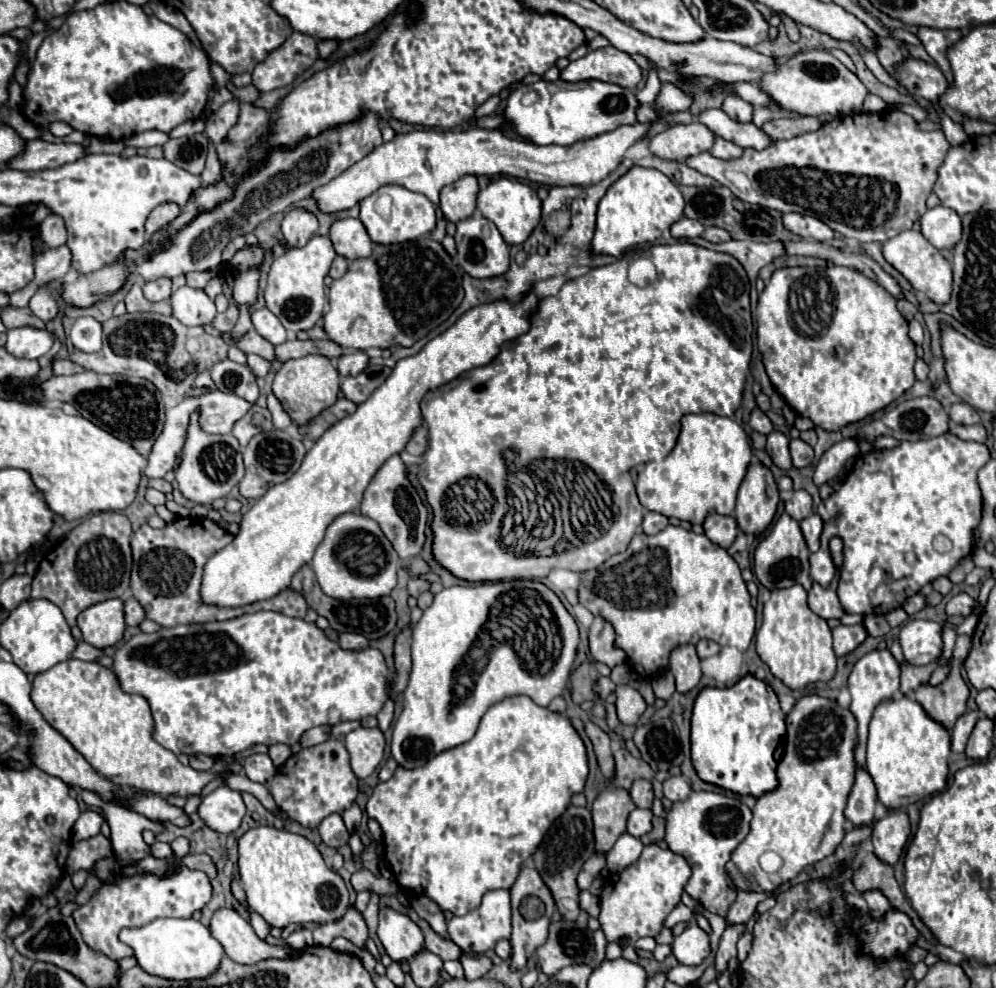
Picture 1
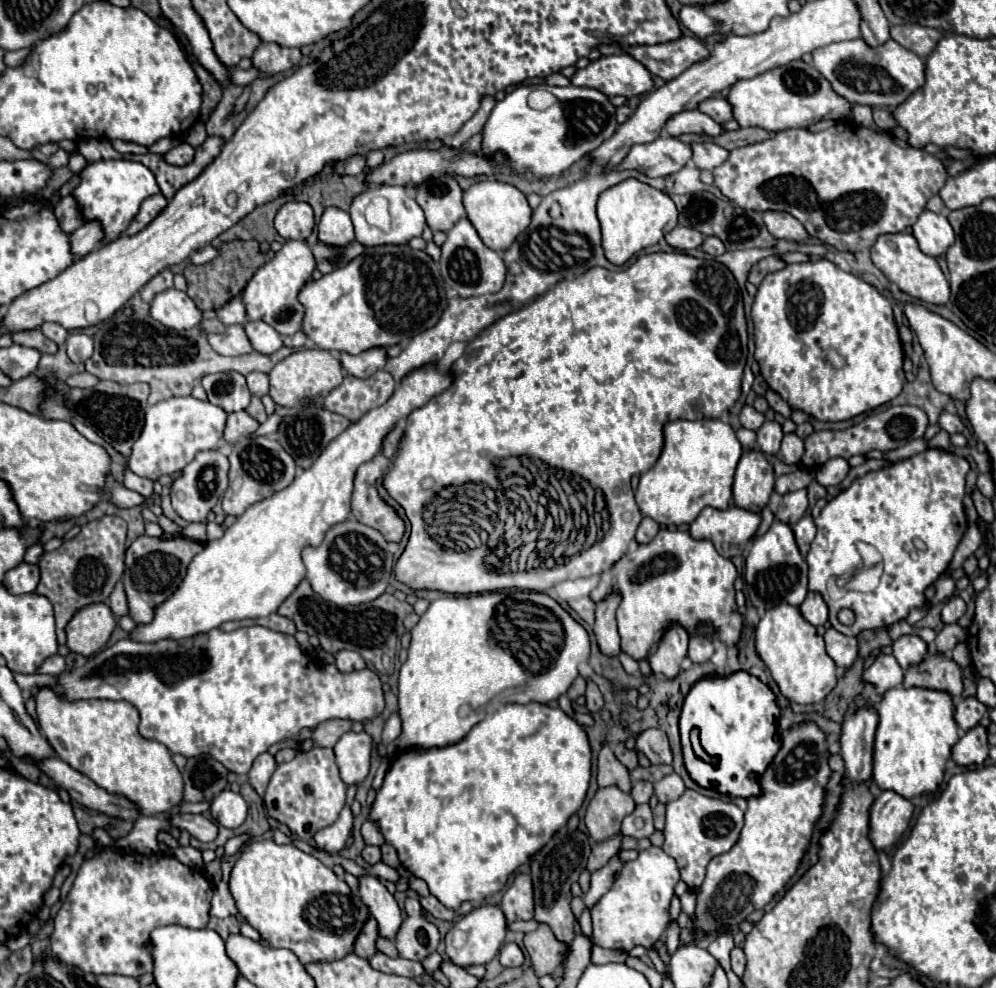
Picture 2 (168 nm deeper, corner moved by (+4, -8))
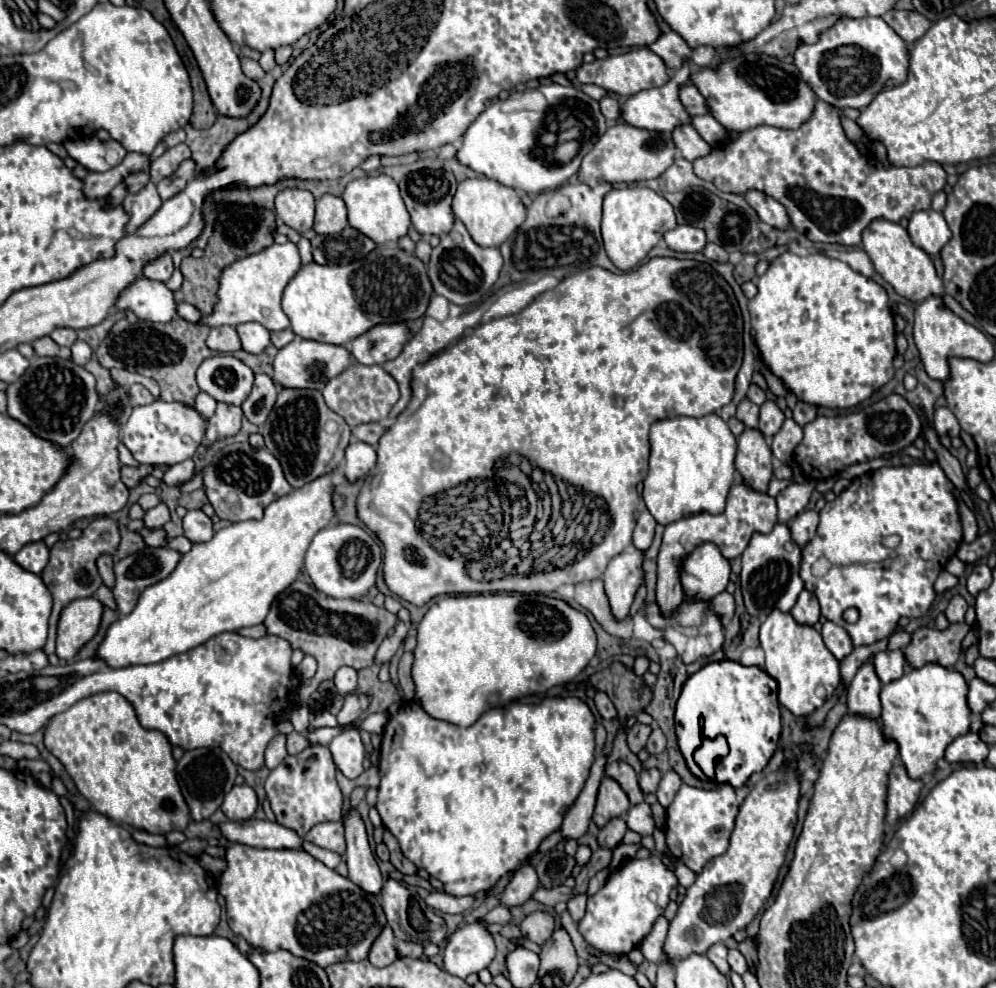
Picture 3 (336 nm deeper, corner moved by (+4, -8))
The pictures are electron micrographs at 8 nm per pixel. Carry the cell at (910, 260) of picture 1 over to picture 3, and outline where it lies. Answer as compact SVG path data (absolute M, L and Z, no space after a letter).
M884 219L872 221L864 235L862 235L864 251L870 255L876 271L894 287L894 291L914 303L920 303L928 297L940 297L944 295L944 283L938 277L932 259L928 253L920 247L916 247L908 235L908 231L902 225L888 223Z

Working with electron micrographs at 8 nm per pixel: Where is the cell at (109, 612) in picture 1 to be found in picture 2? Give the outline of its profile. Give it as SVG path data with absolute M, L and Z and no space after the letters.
M90 603L76 611L66 627L66 647L72 653L90 657L110 639L116 619L106 603Z

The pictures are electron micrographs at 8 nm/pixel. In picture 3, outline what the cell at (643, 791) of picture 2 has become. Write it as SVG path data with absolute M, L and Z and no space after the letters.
M646 769L640 773L640 789L644 795L656 793L658 783L660 783L660 771L658 769Z

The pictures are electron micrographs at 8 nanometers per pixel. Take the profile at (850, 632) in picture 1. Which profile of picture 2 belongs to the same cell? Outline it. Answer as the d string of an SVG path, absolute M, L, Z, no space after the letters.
M830 627L824 633L824 641L826 641L826 651L834 659L834 663L838 665L838 669L844 669L844 667L852 665L854 659L858 657L856 637L842 635L840 631L836 631L834 627Z

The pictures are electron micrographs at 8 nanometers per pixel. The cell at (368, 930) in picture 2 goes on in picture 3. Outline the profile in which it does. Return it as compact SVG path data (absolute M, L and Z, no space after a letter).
M386 925L380 931L380 935L376 937L376 941L372 943L370 953L368 953L368 961L376 967L386 967L388 963L396 961L398 955L396 955L396 949L394 949L394 941L396 941L396 937L392 935L392 929Z

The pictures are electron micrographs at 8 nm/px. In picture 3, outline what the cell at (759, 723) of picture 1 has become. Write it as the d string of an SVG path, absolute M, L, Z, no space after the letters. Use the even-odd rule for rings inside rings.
M716 661L704 665L700 671L688 677L682 695L675 708L675 730L678 733L678 746L686 760L686 765L698 779L706 780L693 754L704 737L724 735L730 753L716 763L716 781L728 783L740 789L748 783L754 773L760 773L780 741L781 712L778 709L778 685L776 681L758 667L746 667L738 661ZM702 717L702 728L700 718Z

